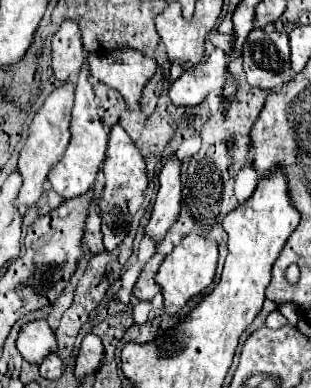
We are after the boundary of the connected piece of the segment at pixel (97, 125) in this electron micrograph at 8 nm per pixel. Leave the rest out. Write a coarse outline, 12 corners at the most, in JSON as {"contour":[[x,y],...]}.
{"contour":[[87,62],[79,70],[71,140],[49,172],[73,198],[95,184],[107,132]]}

